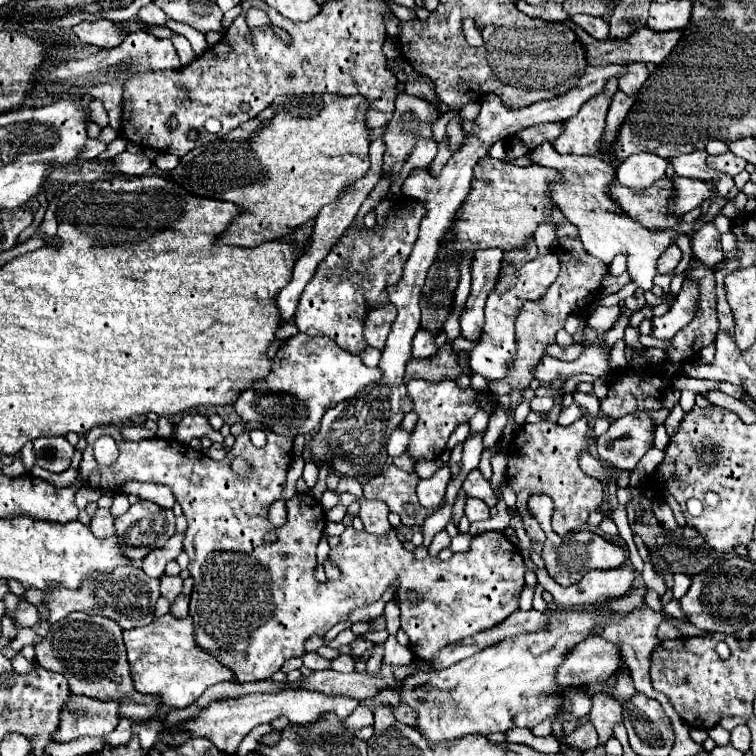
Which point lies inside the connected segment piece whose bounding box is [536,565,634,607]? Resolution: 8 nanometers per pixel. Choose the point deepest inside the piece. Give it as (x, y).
(596, 587)

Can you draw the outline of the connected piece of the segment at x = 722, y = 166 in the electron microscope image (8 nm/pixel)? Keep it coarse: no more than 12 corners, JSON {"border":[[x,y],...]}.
{"border":[[732,153],[710,155],[708,167],[730,177],[746,167],[746,161]]}

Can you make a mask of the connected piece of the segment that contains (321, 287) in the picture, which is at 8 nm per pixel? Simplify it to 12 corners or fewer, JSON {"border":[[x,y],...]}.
{"border":[[398,197],[382,225],[350,227],[294,315],[360,355],[366,315],[418,239],[424,203]]}

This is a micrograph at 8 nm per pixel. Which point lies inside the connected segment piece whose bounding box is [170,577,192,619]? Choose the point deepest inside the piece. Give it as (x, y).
(179, 608)

